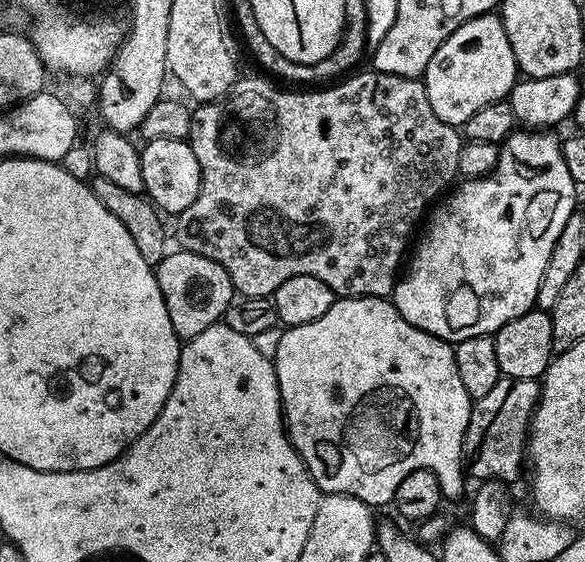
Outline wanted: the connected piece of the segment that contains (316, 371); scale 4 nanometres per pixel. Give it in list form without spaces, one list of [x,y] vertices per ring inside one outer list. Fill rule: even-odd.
[[[344,296],[335,299],[328,314],[316,318],[316,322],[304,322],[304,326],[286,328],[272,361],[272,374],[278,380],[280,416],[286,425],[286,435],[295,453],[302,460],[304,471],[316,482],[319,493],[335,492],[345,496],[355,496],[371,506],[389,505],[396,494],[396,486],[400,486],[400,482],[404,482],[404,478],[408,478],[412,470],[434,472],[440,482],[443,497],[447,501],[456,499],[465,490],[468,476],[464,471],[462,443],[464,434],[468,430],[472,401],[468,390],[464,390],[464,385],[460,383],[453,347],[447,341],[412,326],[412,322],[404,322],[400,310],[396,310],[396,306],[389,299],[380,296]]]

